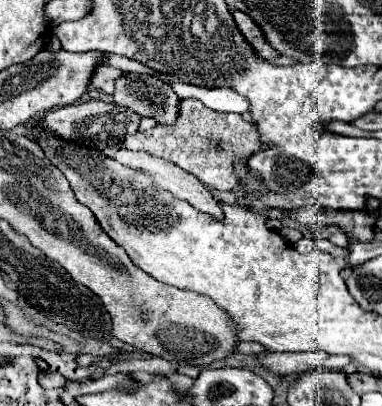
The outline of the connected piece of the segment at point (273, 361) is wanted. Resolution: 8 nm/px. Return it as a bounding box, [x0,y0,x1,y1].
[258,351,351,373]

